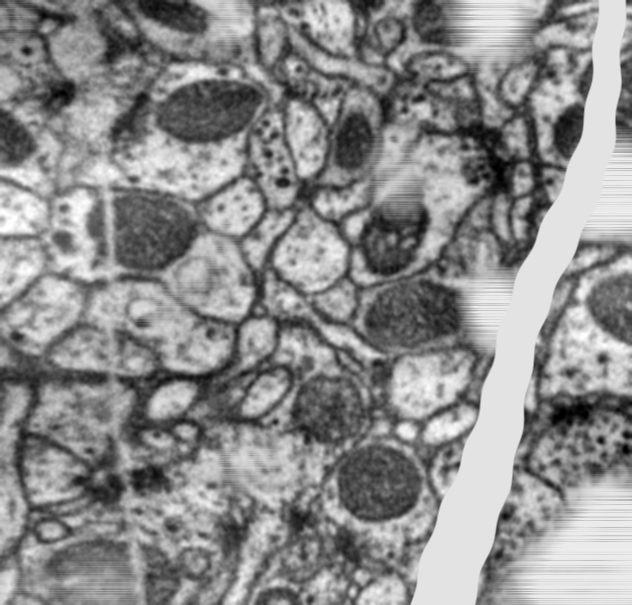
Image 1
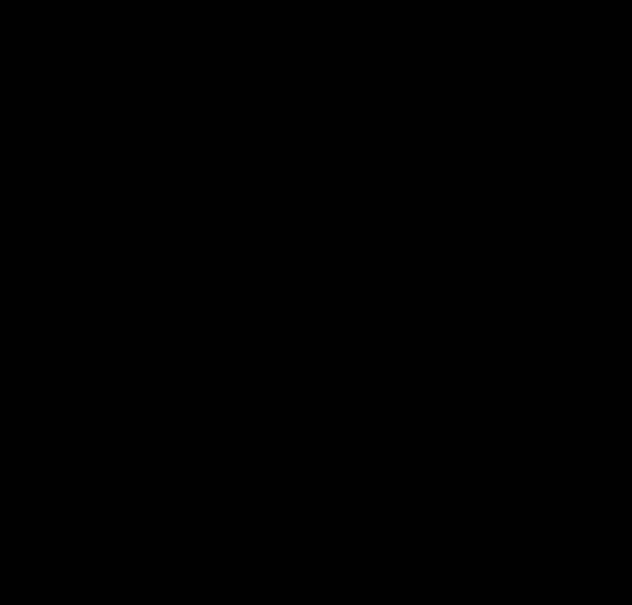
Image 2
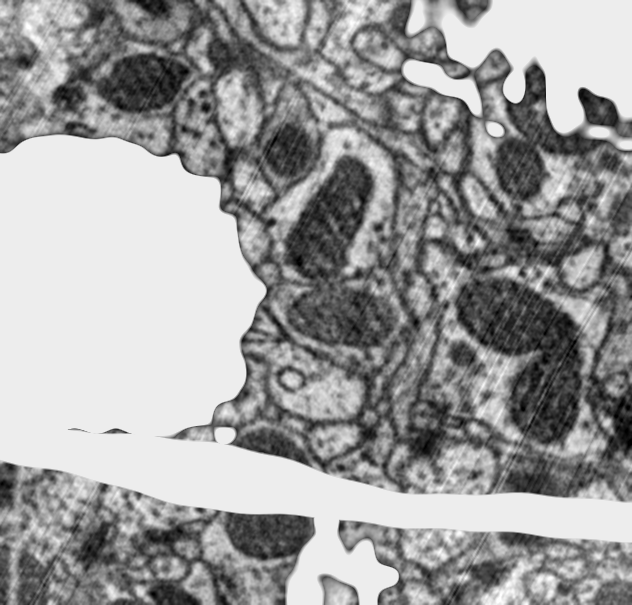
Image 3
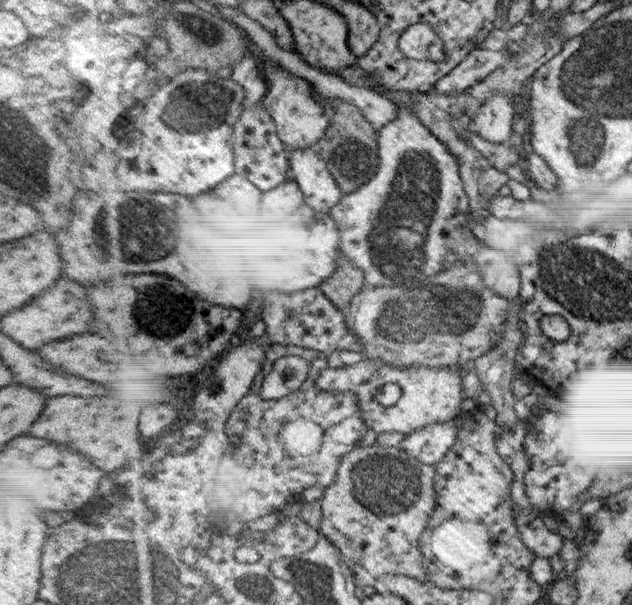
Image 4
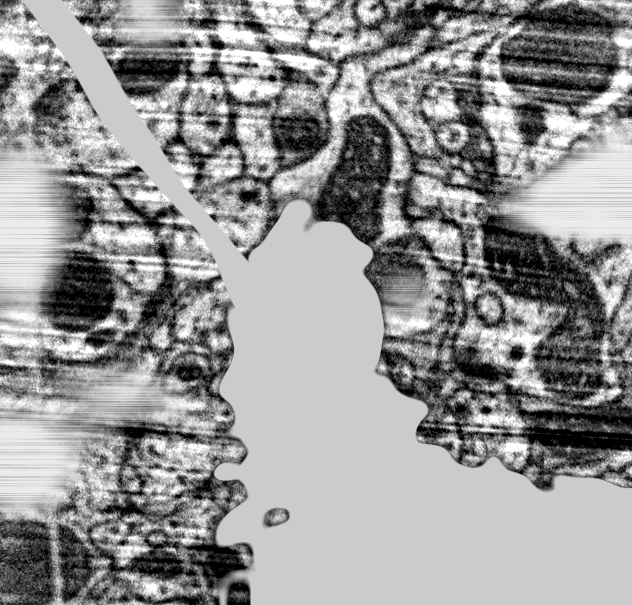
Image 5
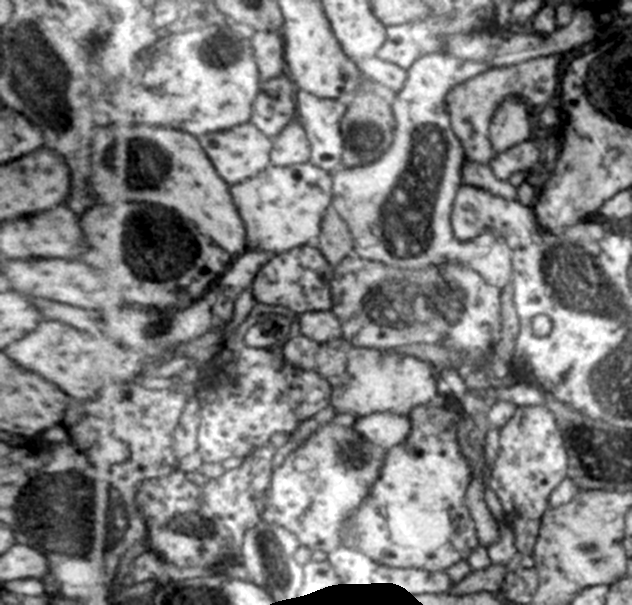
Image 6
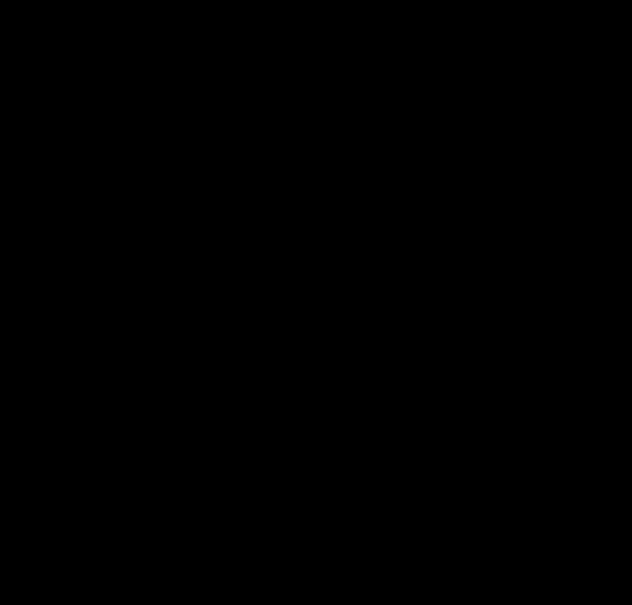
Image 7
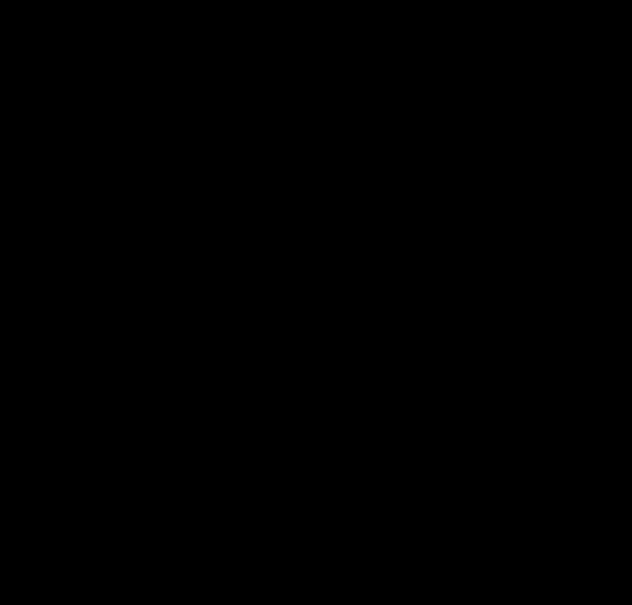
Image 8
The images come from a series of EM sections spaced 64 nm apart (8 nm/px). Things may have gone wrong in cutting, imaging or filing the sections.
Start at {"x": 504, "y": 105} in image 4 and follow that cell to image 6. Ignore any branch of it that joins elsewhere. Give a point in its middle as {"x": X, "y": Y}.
{"x": 510, "y": 127}

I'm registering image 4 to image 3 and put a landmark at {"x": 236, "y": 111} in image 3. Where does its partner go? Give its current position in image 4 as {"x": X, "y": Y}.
{"x": 295, "y": 124}

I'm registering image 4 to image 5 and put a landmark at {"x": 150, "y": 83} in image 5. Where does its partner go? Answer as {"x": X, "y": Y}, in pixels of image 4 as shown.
{"x": 200, "y": 121}

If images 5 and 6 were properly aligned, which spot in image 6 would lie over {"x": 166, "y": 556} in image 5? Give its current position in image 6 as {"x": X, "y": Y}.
{"x": 207, "y": 523}

